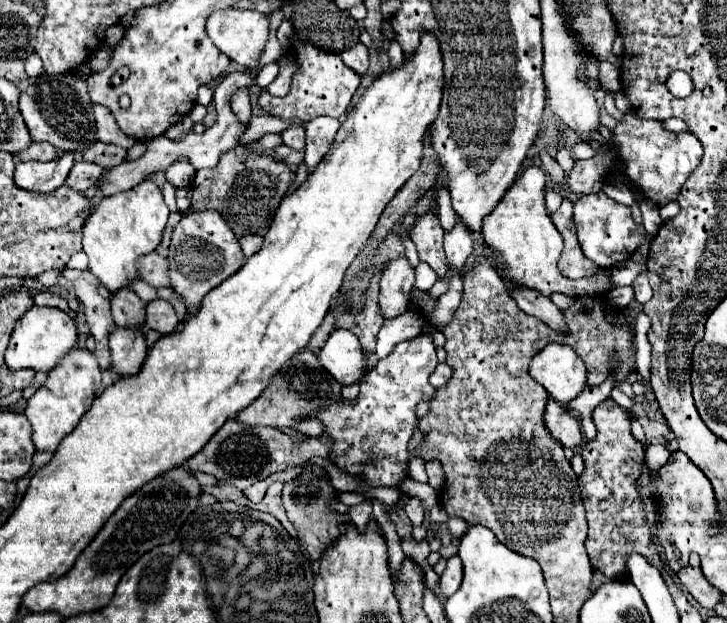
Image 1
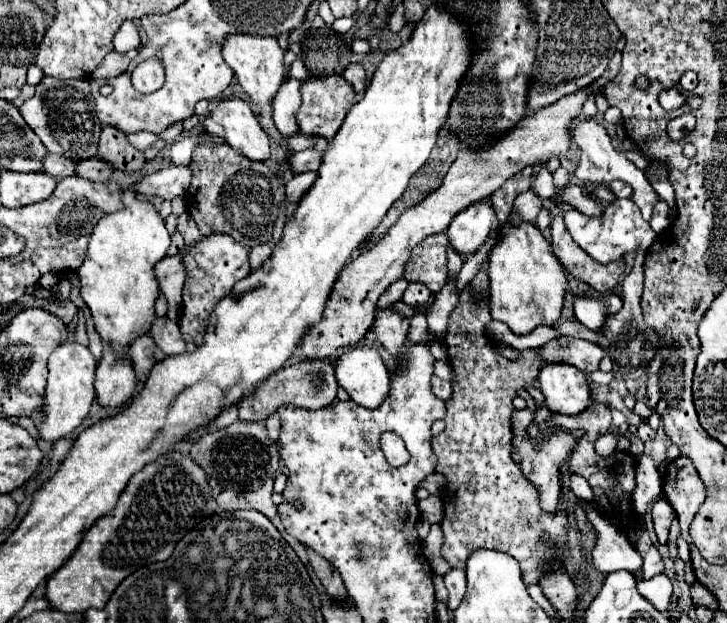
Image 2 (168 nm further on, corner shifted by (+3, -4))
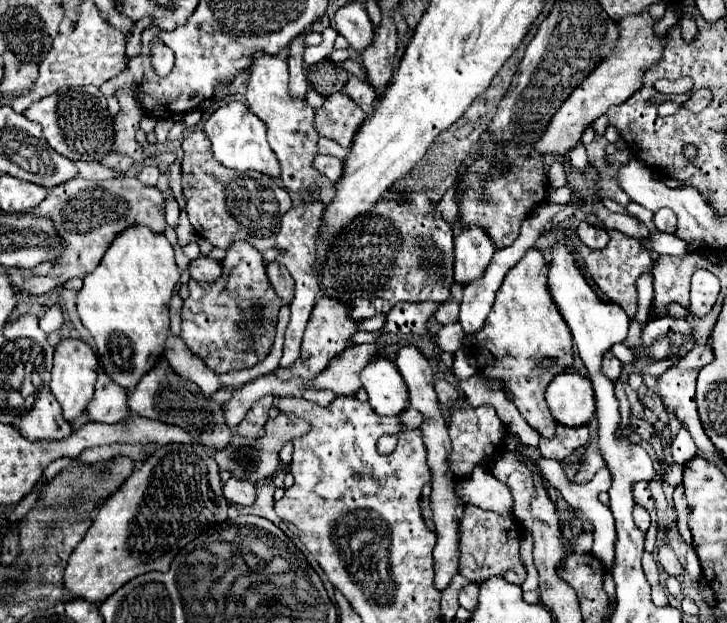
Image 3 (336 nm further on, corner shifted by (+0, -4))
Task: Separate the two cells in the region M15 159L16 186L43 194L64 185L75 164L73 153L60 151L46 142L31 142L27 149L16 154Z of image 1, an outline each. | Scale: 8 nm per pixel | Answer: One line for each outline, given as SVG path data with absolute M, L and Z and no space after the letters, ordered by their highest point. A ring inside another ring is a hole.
M31 142L27 149L18 152L15 159L21 160L23 162L29 161L41 161L46 162L46 160L52 160L56 157L63 155L64 151L53 147L53 145L46 142Z
M69 151L46 162L17 160L14 171L16 186L36 193L52 193L65 184L65 179L75 164L73 160L73 153Z

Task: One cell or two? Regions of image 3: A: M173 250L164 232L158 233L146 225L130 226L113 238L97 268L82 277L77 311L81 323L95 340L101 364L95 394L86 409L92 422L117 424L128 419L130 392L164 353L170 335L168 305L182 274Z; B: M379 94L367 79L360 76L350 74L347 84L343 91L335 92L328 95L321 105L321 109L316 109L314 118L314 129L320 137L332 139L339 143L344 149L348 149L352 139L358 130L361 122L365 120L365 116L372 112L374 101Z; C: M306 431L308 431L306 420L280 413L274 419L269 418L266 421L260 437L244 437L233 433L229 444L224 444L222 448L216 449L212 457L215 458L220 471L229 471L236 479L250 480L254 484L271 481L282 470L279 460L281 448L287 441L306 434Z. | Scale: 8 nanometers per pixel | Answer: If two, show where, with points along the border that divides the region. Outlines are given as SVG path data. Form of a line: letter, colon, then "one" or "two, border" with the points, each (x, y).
A: two, border (101, 366), (112, 380), (129, 392)
B: two, border (342, 91), (355, 103), (366, 115)
C: one

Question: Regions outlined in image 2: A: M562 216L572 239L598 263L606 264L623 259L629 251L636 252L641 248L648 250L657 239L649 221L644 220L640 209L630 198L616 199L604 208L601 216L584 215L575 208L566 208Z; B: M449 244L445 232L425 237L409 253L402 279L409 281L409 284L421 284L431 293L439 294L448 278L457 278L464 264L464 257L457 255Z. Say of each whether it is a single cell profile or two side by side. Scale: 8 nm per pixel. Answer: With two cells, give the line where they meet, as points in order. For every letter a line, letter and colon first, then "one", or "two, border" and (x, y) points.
A: one
B: two, border (448, 245), (446, 247), (446, 272), (449, 277)

